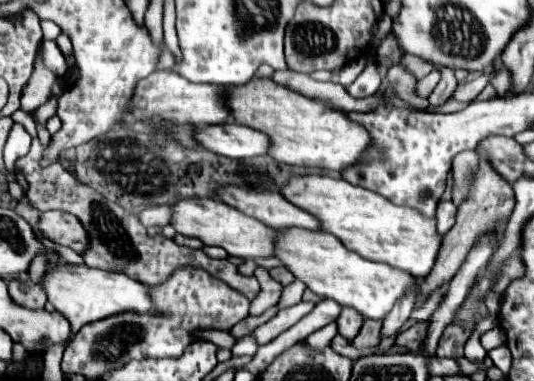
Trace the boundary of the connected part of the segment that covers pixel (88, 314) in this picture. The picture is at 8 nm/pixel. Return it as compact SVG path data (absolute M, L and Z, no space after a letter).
M59 262L57 268L47 268L45 280L43 280L43 288L51 300L51 304L63 312L69 322L71 322L71 330L73 334L89 324L89 322L97 322L97 320L105 320L117 314L125 314L125 312L133 312L133 314L147 314L147 316L161 316L163 312L153 304L151 298L151 290L149 286L119 274L119 272L109 272L109 270L97 270L97 268L87 268L85 264L81 266L71 266L67 262Z

